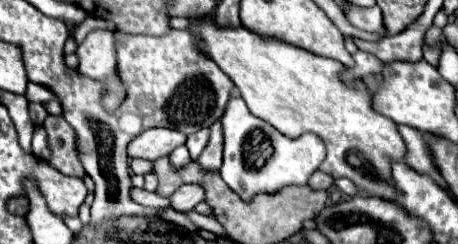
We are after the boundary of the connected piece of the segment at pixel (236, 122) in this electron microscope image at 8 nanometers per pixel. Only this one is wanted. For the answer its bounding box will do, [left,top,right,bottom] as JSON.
[221,102,325,200]

